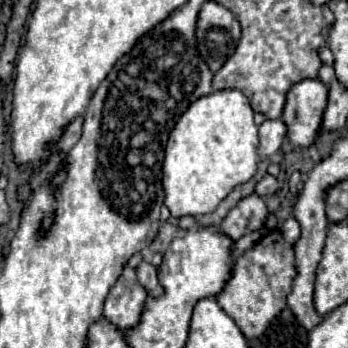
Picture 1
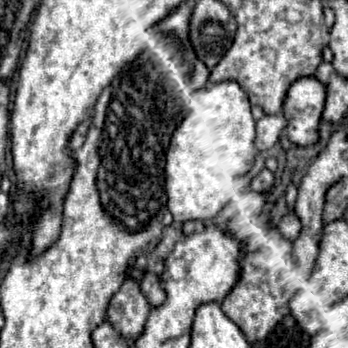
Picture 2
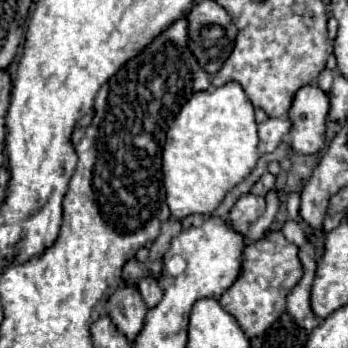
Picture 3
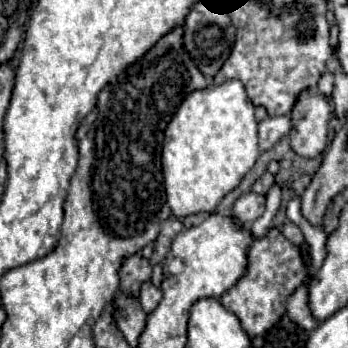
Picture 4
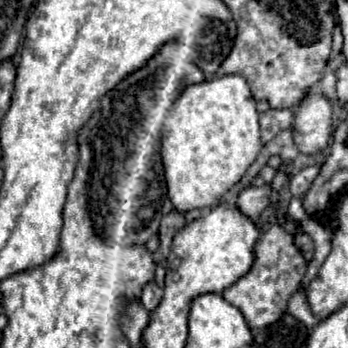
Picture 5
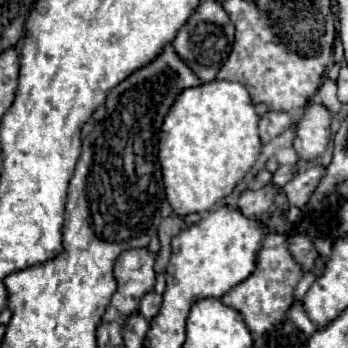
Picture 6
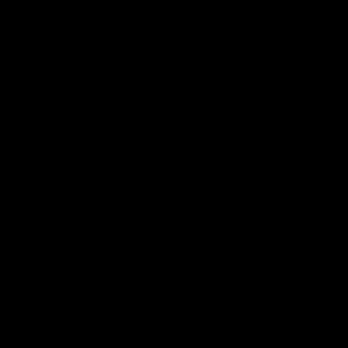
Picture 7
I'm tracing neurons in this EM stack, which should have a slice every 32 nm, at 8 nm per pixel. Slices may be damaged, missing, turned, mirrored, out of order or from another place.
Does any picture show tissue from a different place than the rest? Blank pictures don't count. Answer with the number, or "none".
none

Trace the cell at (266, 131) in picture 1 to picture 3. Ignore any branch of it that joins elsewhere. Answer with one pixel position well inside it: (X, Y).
(274, 131)

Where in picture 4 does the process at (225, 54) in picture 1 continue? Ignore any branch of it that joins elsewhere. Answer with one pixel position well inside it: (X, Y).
(209, 34)

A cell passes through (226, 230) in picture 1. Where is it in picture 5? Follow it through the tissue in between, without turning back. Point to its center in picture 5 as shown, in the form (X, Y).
(253, 201)

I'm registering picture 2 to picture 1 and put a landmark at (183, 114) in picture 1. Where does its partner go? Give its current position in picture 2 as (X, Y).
(187, 118)

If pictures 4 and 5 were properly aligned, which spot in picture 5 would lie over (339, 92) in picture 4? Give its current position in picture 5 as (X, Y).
(341, 87)

